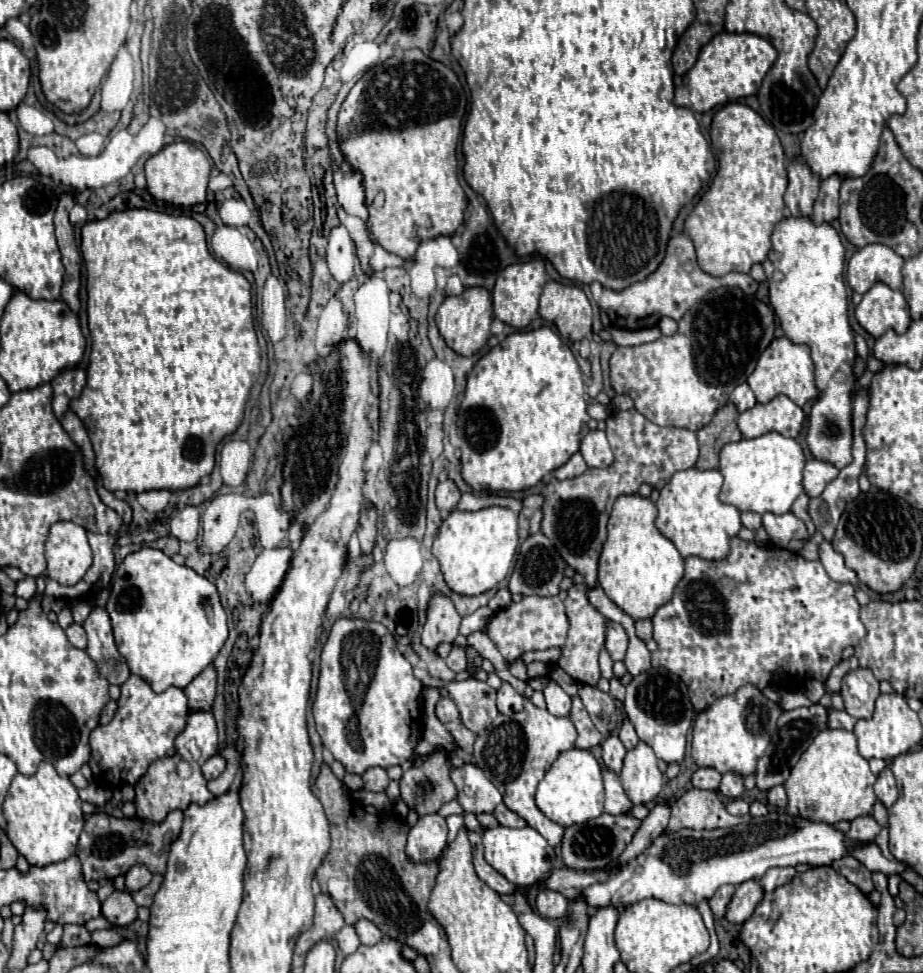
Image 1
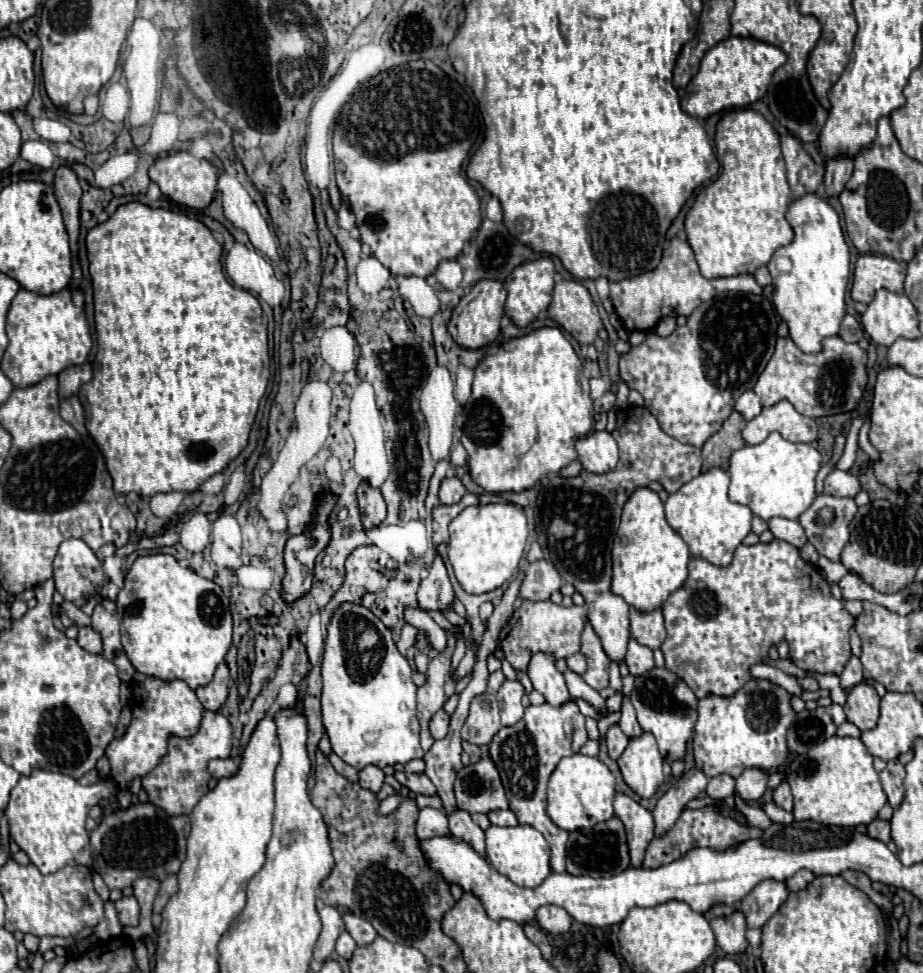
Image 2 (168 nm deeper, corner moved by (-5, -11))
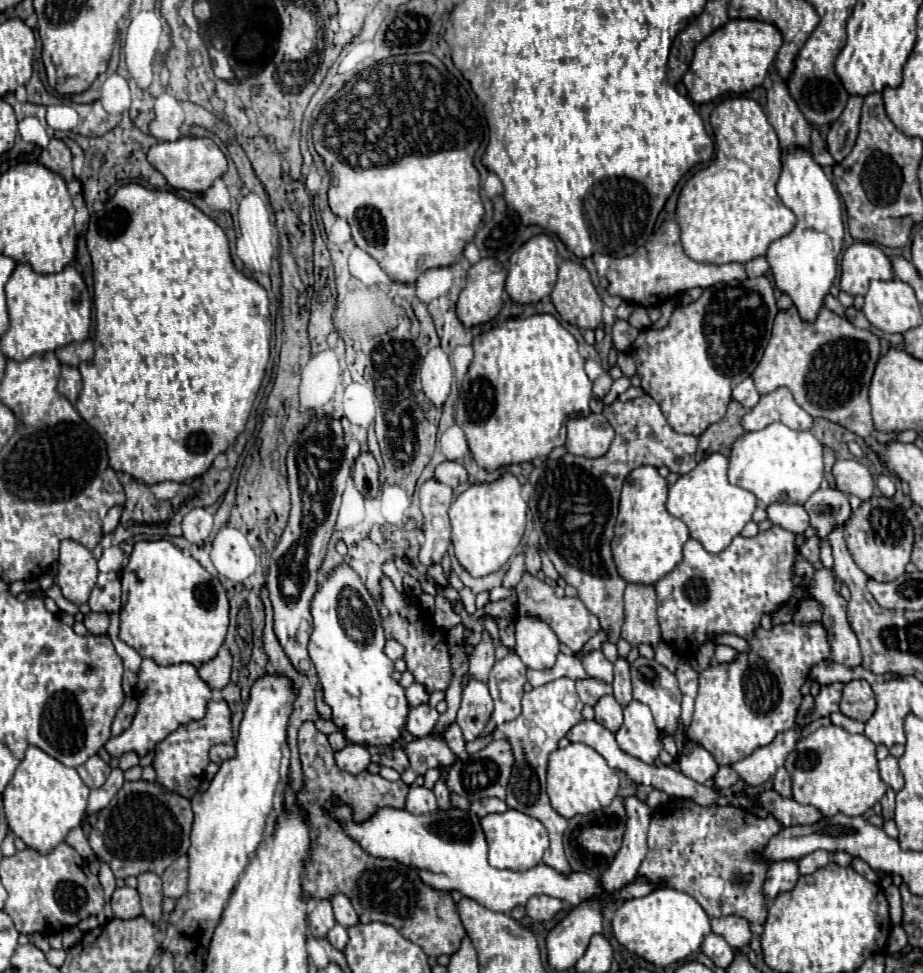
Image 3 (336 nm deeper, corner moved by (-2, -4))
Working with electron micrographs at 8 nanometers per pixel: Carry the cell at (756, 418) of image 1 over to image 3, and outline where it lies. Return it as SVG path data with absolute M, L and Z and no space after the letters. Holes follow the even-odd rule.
M785 387L763 395L761 403L745 413L741 425L745 431L759 431L771 421L781 421L789 429L805 429L805 411L795 403L791 391Z

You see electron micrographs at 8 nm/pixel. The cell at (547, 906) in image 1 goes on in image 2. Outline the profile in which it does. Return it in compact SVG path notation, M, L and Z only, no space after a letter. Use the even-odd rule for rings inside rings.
M542 906L536 912L536 922L550 934L566 934L572 924L572 916L560 906Z

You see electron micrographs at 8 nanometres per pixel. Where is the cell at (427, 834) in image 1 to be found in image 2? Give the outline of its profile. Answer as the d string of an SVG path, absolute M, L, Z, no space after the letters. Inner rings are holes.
M422 808L418 822L416 822L416 838L418 838L418 842L424 842L434 836L450 836L448 834L448 818L442 810Z

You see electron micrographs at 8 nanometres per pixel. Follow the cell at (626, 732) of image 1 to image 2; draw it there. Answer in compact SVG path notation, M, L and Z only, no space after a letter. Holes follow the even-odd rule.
M624 698L624 702L622 702L622 718L620 718L618 726L622 728L622 732L628 738L636 738L636 736L642 734L642 728L640 728L640 724L636 720L636 712L634 712L634 708L632 708L628 698Z

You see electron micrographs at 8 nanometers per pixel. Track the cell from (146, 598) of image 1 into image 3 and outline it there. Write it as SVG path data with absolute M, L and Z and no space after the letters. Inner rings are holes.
M165 539L139 541L123 569L121 583L125 601L119 639L141 657L149 657L159 665L193 663L201 667L217 655L229 625L227 593L221 581L207 573L191 555L185 555Z

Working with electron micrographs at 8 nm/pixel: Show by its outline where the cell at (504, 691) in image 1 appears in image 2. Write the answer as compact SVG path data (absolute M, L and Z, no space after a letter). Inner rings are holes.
M506 680L497 696L502 709L502 726L514 726L524 716L524 706L522 706L524 688L522 688L522 684Z

